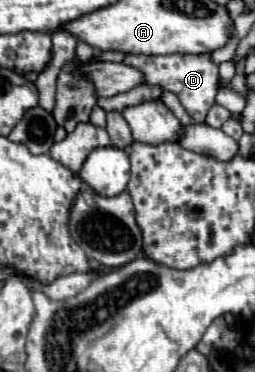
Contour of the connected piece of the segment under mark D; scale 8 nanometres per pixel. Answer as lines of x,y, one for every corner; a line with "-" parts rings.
210,53
170,55
170,57
126,55
124,65
140,69
140,73
144,73
144,85
158,85
162,87
162,91
172,91
196,123
204,123
208,109
216,103
216,93
220,89
220,75
218,75
218,65
212,61

